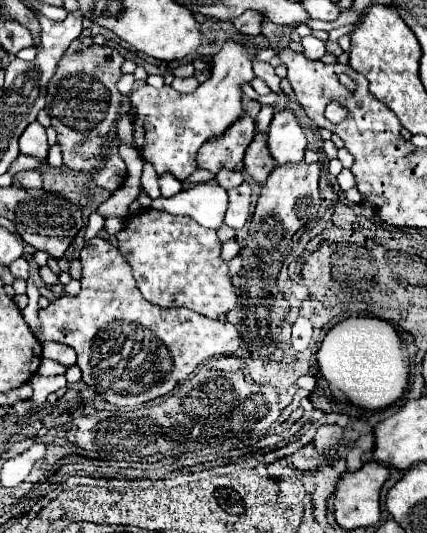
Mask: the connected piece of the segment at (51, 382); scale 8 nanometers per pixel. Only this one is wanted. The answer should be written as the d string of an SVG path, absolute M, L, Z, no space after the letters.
M35 373L31 379L29 379L29 385L33 387L33 397L31 397L31 411L35 411L35 407L39 407L41 403L45 403L47 395L57 391L59 387L65 387L67 385L67 379L63 375L55 375L55 377L43 377L39 373Z

